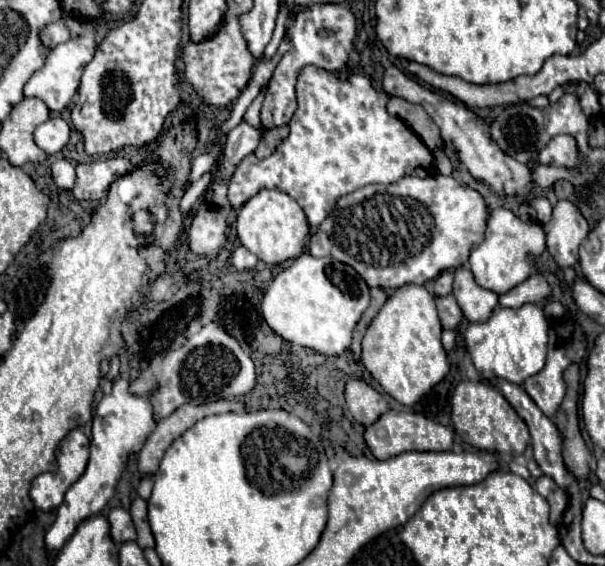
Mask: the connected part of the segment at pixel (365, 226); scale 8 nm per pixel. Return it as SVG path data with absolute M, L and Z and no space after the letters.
M435 174L425 180L405 176L395 184L363 186L341 198L329 218L319 226L319 232L309 238L309 254L315 258L333 256L339 262L349 264L371 288L379 286L383 290L395 290L403 284L425 284L447 268L467 266L471 248L483 240L487 214L489 210L483 196L453 176Z

